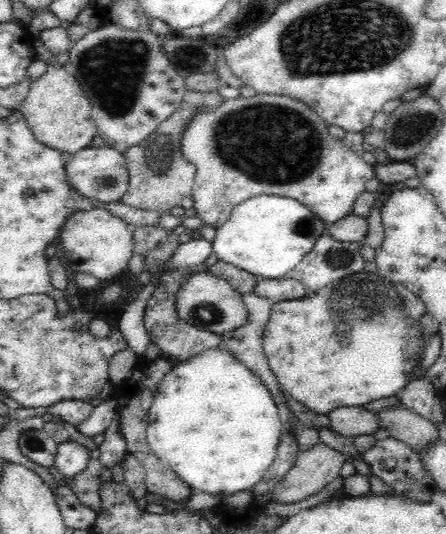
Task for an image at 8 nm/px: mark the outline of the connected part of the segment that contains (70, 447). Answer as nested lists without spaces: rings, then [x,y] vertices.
[[[65,441],[57,447],[56,457],[52,466],[66,477],[76,476],[82,472],[89,462],[90,450],[86,447],[80,446],[78,442]]]

